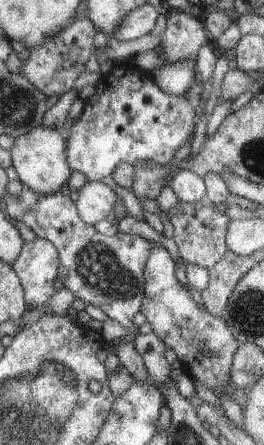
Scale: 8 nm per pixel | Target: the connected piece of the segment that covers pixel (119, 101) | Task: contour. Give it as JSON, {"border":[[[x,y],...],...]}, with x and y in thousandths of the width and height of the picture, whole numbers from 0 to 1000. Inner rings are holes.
{"border":[[[436,144],[405,166],[360,184],[360,211],[337,218],[292,270],[277,272],[254,306],[258,373],[269,387],[307,387],[330,407],[383,407],[390,396],[424,393],[447,366],[489,371],[530,369],[542,360],[572,360],[580,369],[633,369],[678,324],[723,306],[739,288],[731,263],[739,238],[693,216],[659,216],[606,207],[591,198],[591,180],[553,164],[485,144]]]}

